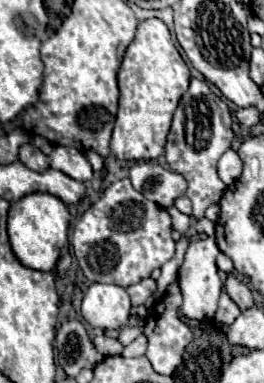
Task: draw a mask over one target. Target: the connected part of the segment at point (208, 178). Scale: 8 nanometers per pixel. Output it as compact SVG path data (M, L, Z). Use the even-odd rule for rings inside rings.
M190 79L190 89L182 95L178 111L174 113L168 143L166 143L166 161L172 171L178 171L188 181L186 197L194 205L194 217L202 219L204 211L218 203L226 185L216 173L216 163L224 151L230 149L234 133L232 133L232 115L228 105L212 93L206 81ZM180 105L184 105L184 117L180 123Z

